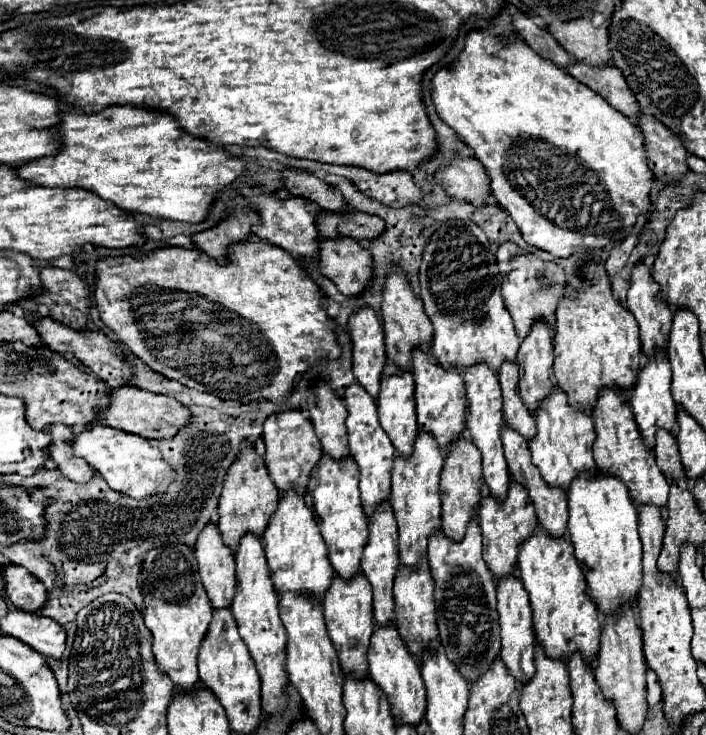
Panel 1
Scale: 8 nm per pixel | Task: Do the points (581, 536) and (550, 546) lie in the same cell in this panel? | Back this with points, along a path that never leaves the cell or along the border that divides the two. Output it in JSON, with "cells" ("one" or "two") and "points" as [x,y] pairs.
{"cells":"two","points":[[567,535],[572,542],[574,555],[578,563],[580,563],[580,567],[584,570],[584,575],[588,582],[588,595],[594,600],[601,614]]}

